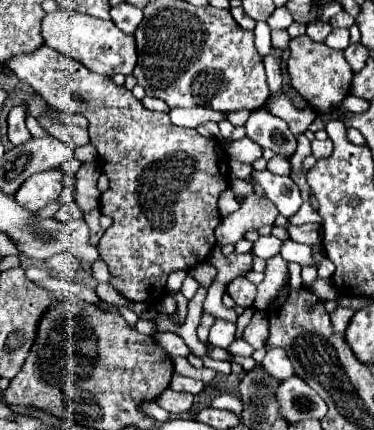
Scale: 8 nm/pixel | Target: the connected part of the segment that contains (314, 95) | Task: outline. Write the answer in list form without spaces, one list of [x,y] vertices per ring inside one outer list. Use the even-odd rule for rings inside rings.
[[[307,34],[291,40],[287,70],[289,70],[289,76],[291,76],[291,84],[307,100],[307,104],[315,112],[321,112],[321,114],[335,112],[341,106],[341,102],[351,92],[351,82],[355,78],[355,72],[349,66],[349,62],[345,60],[343,50],[335,50],[335,48],[329,48],[327,44],[323,44],[323,42],[315,42]]]

